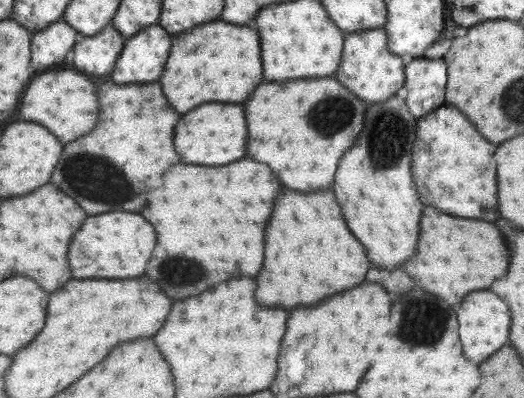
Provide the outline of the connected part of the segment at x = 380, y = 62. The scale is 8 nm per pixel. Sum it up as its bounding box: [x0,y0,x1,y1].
[336,28,404,103]

